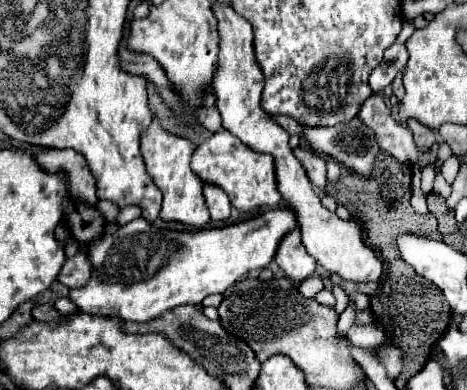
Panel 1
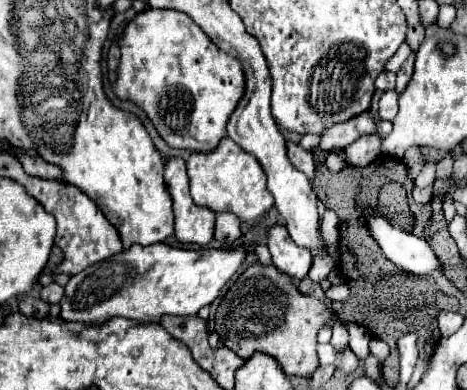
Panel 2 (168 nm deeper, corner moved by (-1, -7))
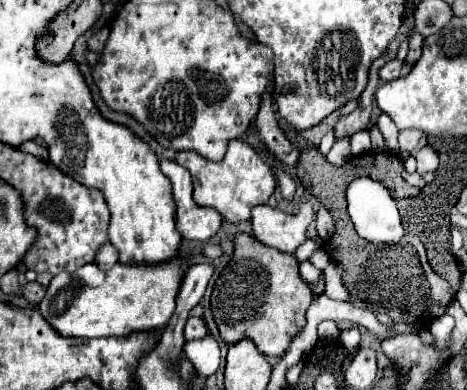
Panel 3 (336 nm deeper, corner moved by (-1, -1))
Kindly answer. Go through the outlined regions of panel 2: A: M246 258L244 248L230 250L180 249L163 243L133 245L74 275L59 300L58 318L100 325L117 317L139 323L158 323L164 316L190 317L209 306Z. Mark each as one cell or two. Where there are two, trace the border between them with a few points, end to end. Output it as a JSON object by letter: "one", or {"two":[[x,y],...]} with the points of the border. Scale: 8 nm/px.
{"A":"one"}

